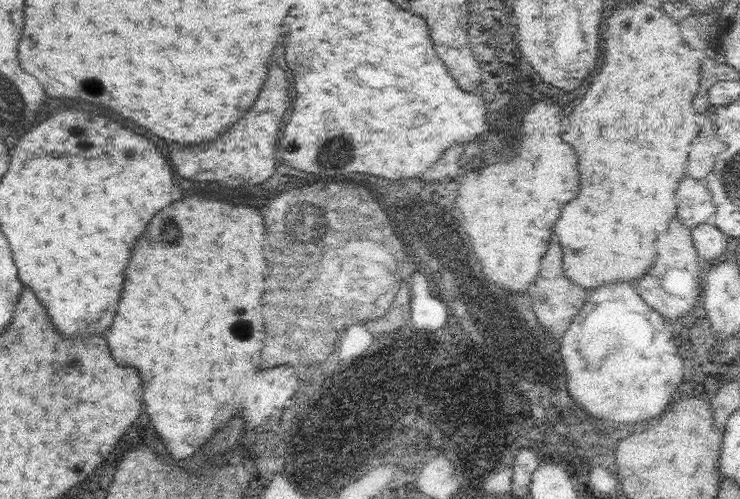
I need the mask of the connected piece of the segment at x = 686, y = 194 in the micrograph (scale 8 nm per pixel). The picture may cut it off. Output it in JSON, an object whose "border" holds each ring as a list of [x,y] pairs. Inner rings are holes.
{"border":[[[684,178],[678,188],[678,216],[686,224],[704,224],[712,221],[716,211],[712,202],[712,193],[704,181],[694,182]]]}

